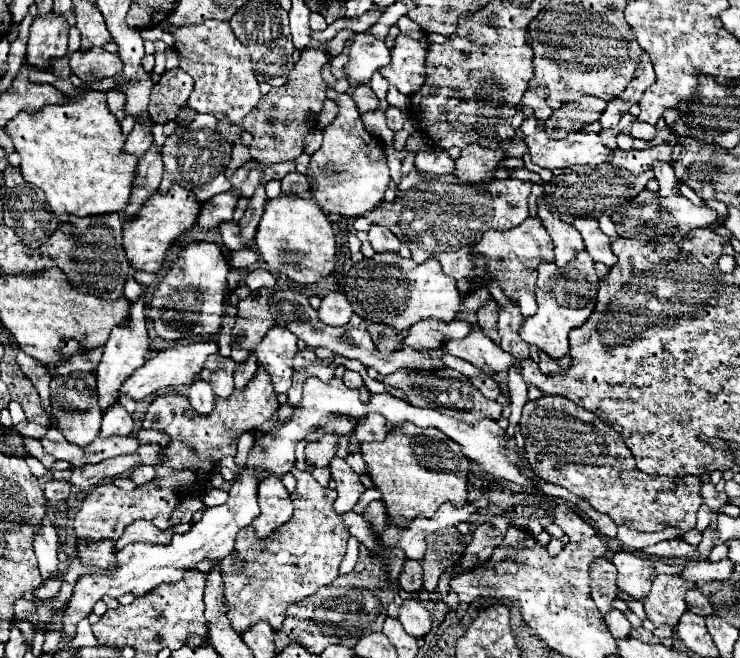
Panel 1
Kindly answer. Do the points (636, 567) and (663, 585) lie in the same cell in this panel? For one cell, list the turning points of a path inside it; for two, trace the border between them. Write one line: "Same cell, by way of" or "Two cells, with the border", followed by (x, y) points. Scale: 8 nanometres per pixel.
Two cells, with the border (642, 599), (644, 599), (646, 597), (646, 594), (648, 594), (648, 592), (650, 591), (652, 582), (656, 579), (656, 576), (662, 574), (675, 575)

